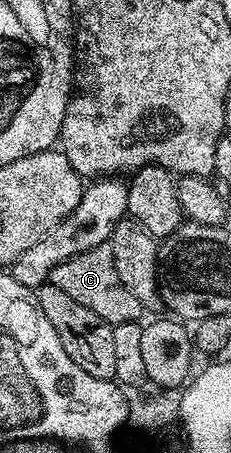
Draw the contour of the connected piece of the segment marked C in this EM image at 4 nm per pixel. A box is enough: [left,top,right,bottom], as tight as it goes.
[51,243,142,326]

